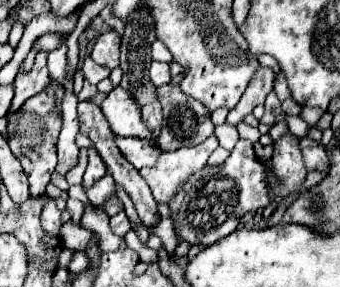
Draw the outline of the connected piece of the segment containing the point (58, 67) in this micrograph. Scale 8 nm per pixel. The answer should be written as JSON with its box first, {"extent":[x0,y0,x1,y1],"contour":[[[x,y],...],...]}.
{"extent":[48,43,72,89],"contour":[[[62,43],[56,51],[48,53],[48,69],[54,81],[58,81],[64,89],[72,89],[72,81],[66,79],[66,43]]]}

